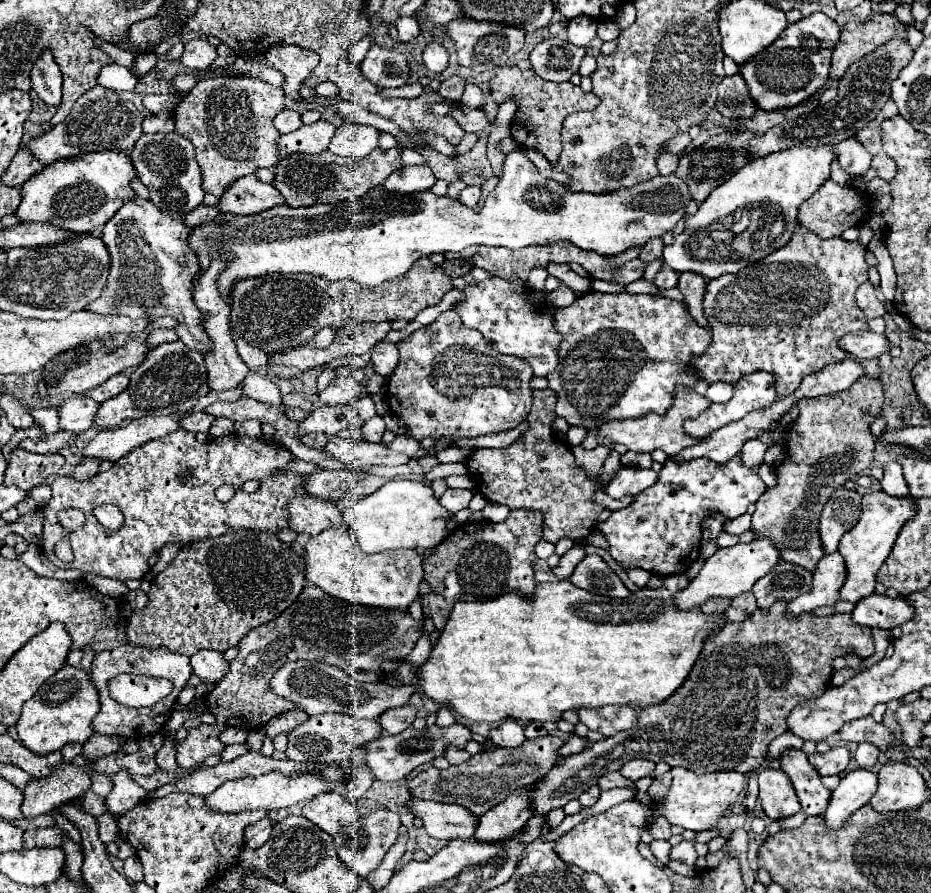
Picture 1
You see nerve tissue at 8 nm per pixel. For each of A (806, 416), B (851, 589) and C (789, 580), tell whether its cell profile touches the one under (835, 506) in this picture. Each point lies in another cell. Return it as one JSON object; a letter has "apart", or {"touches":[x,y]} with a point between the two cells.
{"A":{"touches":[818,521]},"B":{"touches":[854,524]},"C":"apart"}

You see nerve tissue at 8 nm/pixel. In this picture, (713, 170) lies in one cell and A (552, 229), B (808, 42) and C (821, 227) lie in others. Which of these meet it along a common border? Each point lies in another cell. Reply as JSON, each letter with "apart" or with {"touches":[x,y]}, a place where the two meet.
{"A":{"touches":[684,183]},"B":{"touches":[783,107]},"C":"apart"}

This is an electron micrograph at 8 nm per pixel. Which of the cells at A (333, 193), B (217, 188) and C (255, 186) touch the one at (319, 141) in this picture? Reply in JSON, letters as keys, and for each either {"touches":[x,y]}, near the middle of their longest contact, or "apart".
{"A":{"touches":[304,153]},"B":{"touches":[277,147]},"C":"apart"}

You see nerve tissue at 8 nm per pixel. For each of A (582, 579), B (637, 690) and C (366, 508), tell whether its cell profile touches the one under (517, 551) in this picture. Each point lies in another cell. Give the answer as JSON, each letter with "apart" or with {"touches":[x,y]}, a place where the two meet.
{"A":"apart","B":{"touches":[486,600]},"C":{"touches":[441,541]}}

